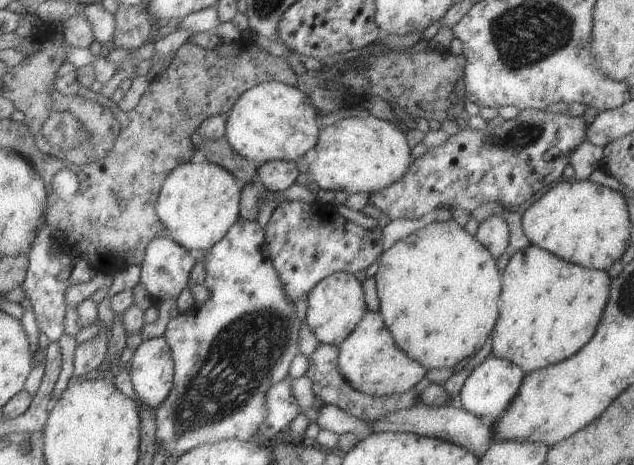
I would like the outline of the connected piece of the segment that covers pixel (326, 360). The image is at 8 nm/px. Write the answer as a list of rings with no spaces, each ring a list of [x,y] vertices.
[[[319,343],[317,349],[313,354],[307,357],[308,366],[304,376],[309,378],[312,382],[312,392],[314,398],[319,398],[324,404],[331,404],[337,406],[345,414],[362,420],[365,422],[374,422],[377,418],[389,414],[395,410],[407,409],[419,401],[419,393],[416,393],[414,388],[406,390],[399,394],[390,394],[383,396],[373,396],[357,392],[342,376],[338,369],[338,346],[329,346]]]

